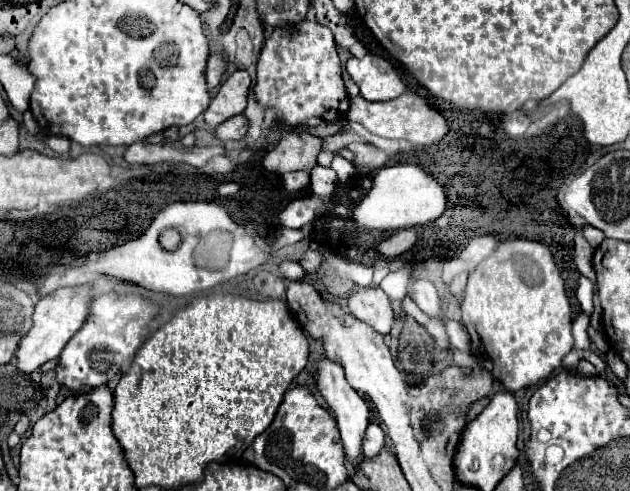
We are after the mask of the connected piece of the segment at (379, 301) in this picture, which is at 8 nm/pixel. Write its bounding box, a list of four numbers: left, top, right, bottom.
[347,286,393,334]

